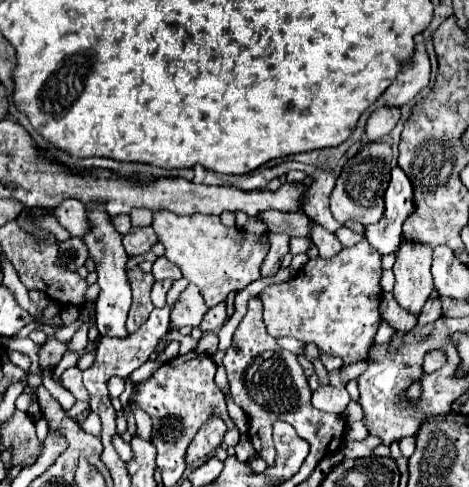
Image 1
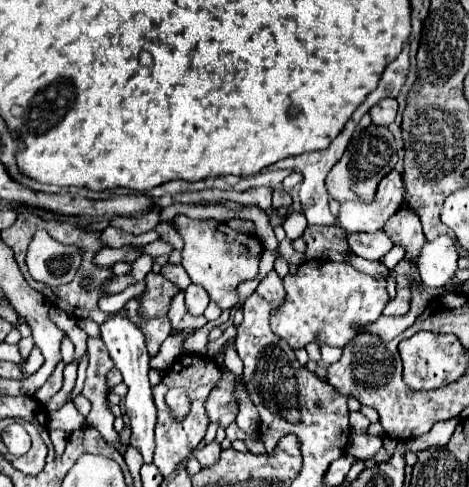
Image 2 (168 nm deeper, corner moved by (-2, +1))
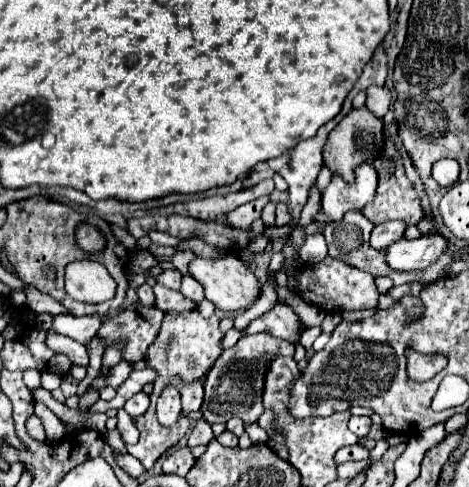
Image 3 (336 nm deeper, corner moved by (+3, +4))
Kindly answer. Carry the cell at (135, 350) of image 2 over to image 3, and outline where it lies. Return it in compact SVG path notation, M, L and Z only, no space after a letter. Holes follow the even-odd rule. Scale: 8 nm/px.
M139 392L131 400L127 400L127 404L123 408L129 416L139 416L149 408L149 396L145 392Z

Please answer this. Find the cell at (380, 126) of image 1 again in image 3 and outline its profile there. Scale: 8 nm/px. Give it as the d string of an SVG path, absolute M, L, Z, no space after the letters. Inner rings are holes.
M369 86L365 106L379 118L383 118L391 104L391 92L387 86Z

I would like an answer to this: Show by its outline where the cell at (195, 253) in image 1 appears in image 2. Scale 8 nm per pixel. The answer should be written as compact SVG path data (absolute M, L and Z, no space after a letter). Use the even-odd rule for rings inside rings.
M186 215L174 217L174 227L184 239L182 249L182 267L186 269L192 283L202 285L210 299L220 309L232 309L238 305L236 287L240 281L256 279L258 277L258 265L260 257L264 253L264 245L260 239L252 239L246 233L238 233L230 229L226 223L216 219L190 219Z

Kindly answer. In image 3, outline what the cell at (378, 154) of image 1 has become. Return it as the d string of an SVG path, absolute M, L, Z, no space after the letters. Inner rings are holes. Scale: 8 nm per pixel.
M365 106L353 108L327 136L323 148L323 160L331 172L339 172L343 180L353 180L353 168L363 162L371 162L383 146L383 122L375 118Z

